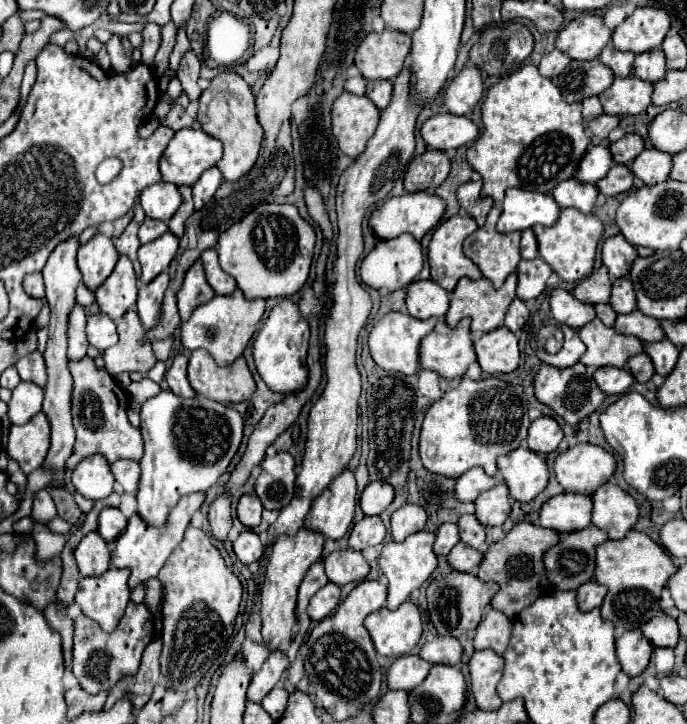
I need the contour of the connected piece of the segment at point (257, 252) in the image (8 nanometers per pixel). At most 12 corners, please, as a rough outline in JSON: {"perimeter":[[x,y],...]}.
{"perimeter":[[264,203],[220,233],[220,267],[248,301],[308,279],[314,229]]}

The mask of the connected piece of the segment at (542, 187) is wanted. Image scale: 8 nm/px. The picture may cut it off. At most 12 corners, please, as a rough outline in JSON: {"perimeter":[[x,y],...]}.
{"perimeter":[[534,65],[492,85],[466,153],[502,203],[552,193],[590,145]]}

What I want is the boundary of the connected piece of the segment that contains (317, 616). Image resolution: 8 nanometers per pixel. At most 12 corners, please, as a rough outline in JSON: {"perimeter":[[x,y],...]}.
{"perimeter":[[328,583],[312,597],[308,615],[322,621],[338,607],[340,587]]}

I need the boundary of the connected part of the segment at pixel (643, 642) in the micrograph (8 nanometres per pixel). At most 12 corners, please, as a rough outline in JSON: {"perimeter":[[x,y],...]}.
{"perimeter":[[638,629],[616,639],[616,655],[628,677],[648,667],[654,647]]}

